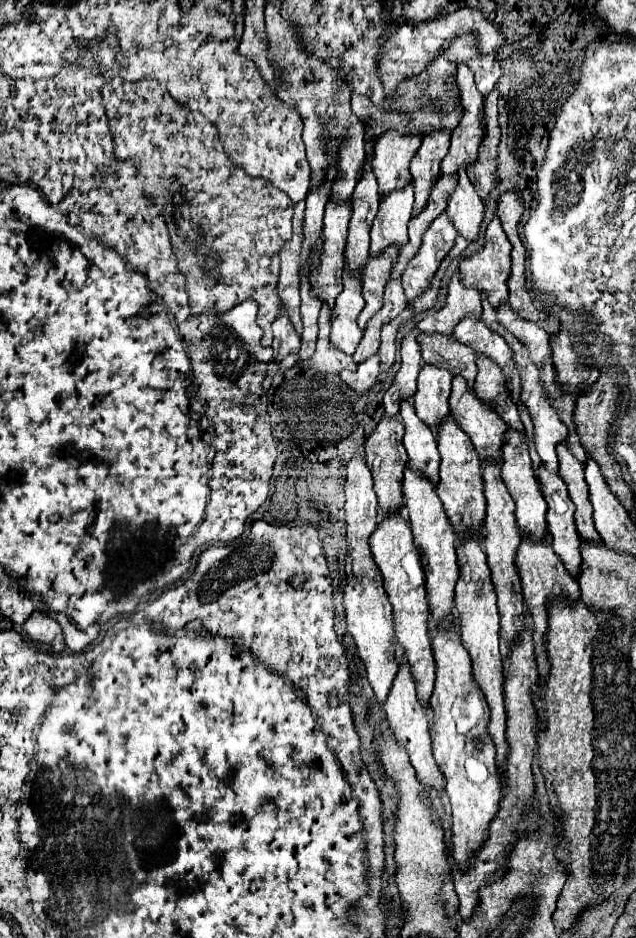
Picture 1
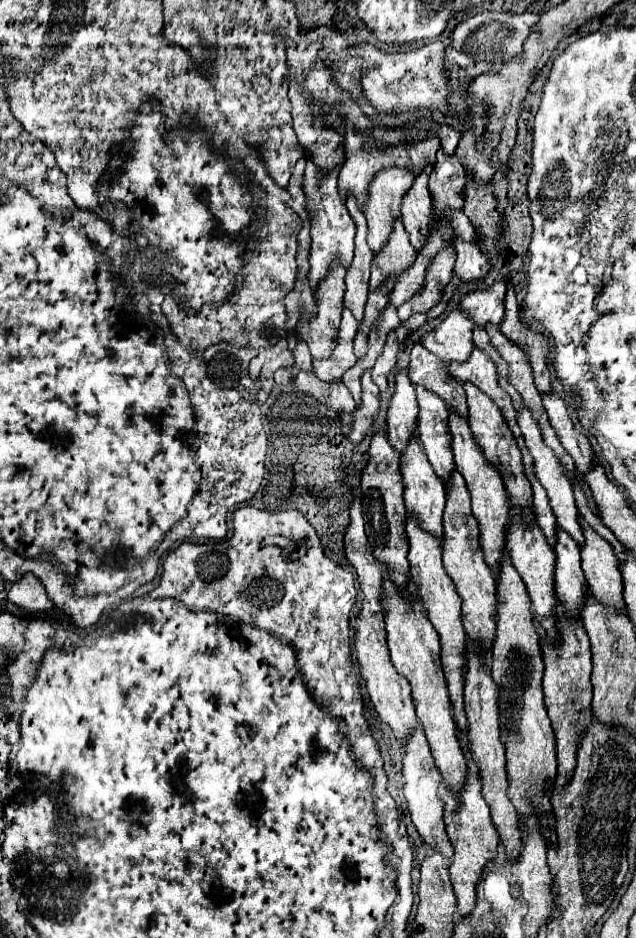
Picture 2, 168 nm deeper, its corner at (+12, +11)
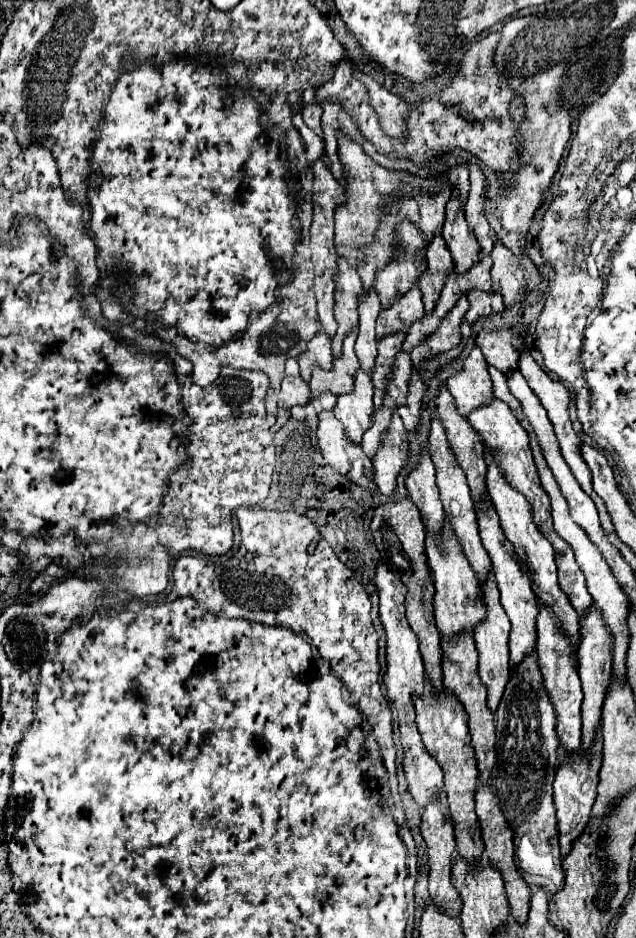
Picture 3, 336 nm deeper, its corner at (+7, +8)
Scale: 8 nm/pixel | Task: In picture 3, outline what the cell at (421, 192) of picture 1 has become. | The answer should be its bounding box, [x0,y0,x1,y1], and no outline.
[420,235,454,315]

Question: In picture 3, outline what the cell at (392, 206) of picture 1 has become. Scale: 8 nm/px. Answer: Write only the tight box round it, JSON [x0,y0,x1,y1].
[376,285,424,335]

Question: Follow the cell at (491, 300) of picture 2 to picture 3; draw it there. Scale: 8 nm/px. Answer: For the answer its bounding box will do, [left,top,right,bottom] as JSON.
[476,329,528,371]

